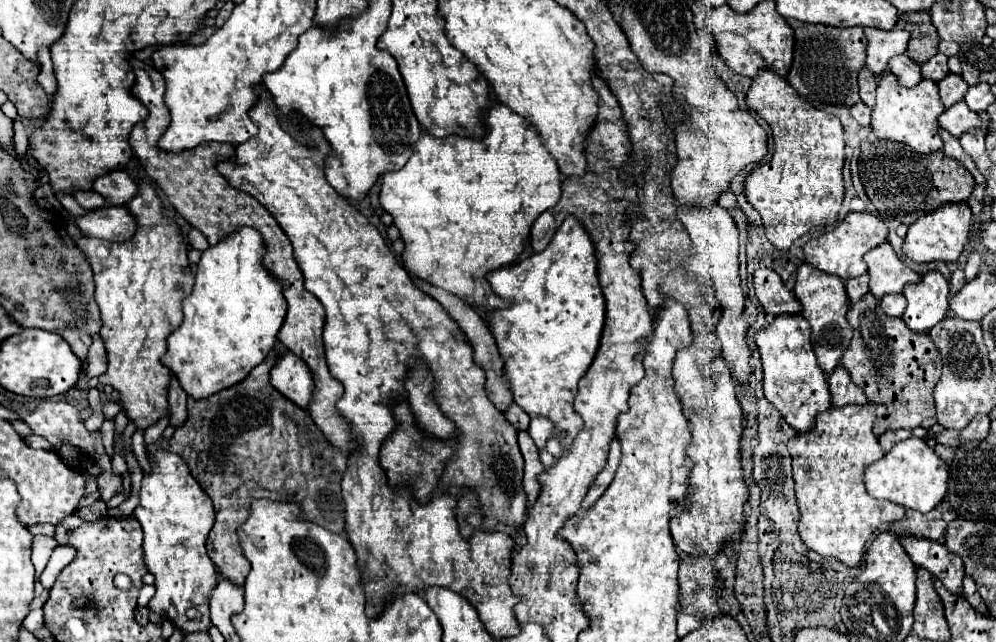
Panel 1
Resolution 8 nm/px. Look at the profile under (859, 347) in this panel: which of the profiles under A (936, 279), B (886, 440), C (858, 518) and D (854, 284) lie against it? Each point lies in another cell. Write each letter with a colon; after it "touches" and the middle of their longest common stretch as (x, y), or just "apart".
A: touches (910, 328)
B: touches (893, 429)
C: touches (872, 429)
D: touches (860, 298)

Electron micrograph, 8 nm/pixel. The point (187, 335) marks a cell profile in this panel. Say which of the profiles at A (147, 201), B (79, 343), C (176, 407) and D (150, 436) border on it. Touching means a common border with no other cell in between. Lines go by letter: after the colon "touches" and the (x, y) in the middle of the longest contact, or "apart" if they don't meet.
A: touches (175, 329)
B: apart
C: touches (181, 386)
D: apart

